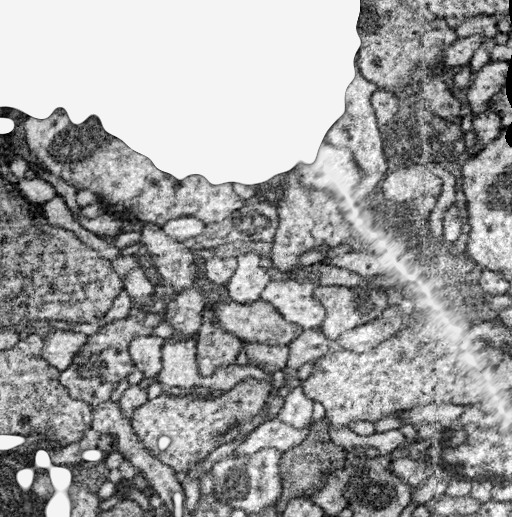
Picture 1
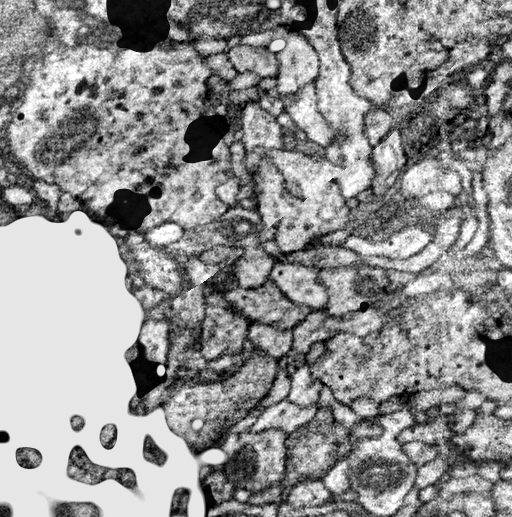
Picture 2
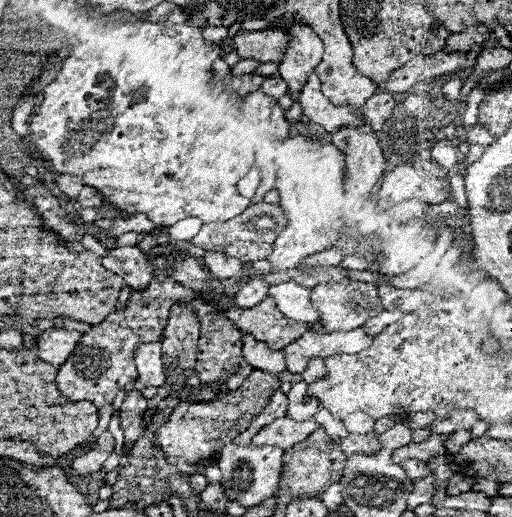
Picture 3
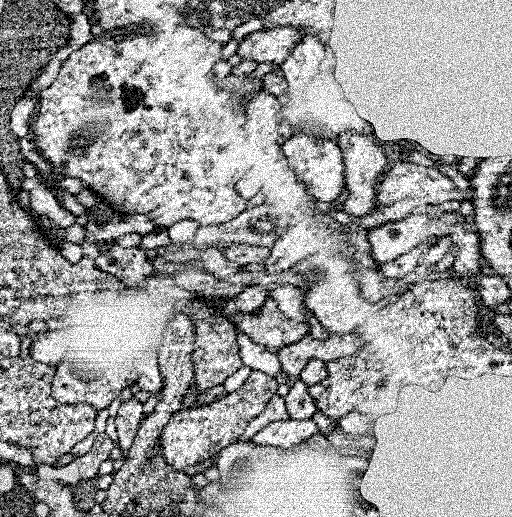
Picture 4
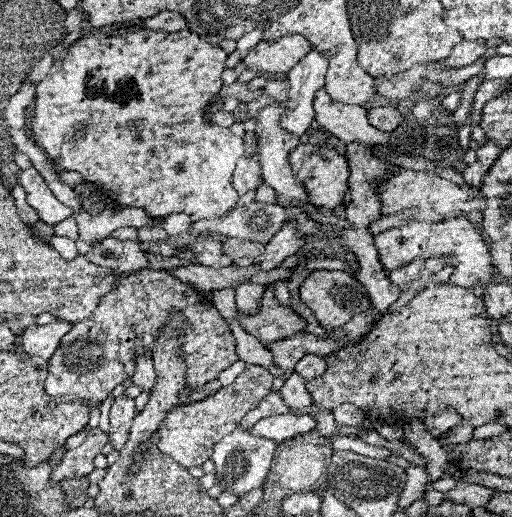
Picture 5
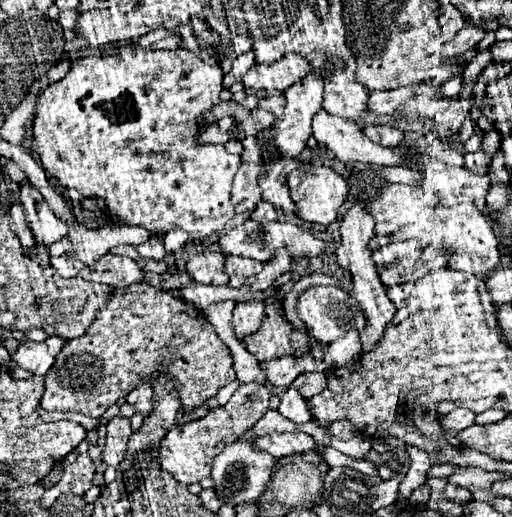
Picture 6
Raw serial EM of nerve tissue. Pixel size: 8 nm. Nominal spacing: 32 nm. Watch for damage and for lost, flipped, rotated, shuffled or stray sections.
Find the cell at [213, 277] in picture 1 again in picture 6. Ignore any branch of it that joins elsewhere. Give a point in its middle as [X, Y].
[206, 269]

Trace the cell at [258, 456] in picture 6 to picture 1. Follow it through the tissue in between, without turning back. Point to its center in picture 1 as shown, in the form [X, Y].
[252, 483]

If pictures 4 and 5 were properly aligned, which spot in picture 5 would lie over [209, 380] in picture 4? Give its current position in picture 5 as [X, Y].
[204, 373]

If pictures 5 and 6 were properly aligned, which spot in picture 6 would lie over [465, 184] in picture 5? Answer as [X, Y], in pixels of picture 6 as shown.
[468, 167]

